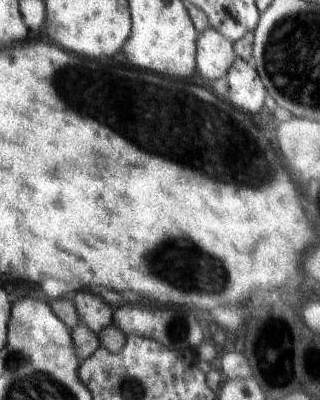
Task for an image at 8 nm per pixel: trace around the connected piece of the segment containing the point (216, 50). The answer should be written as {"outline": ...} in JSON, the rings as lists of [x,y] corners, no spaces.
{"outline":[[[207,26],[198,39],[198,70],[203,79],[223,79],[234,65],[237,53],[234,44],[214,27]]]}

